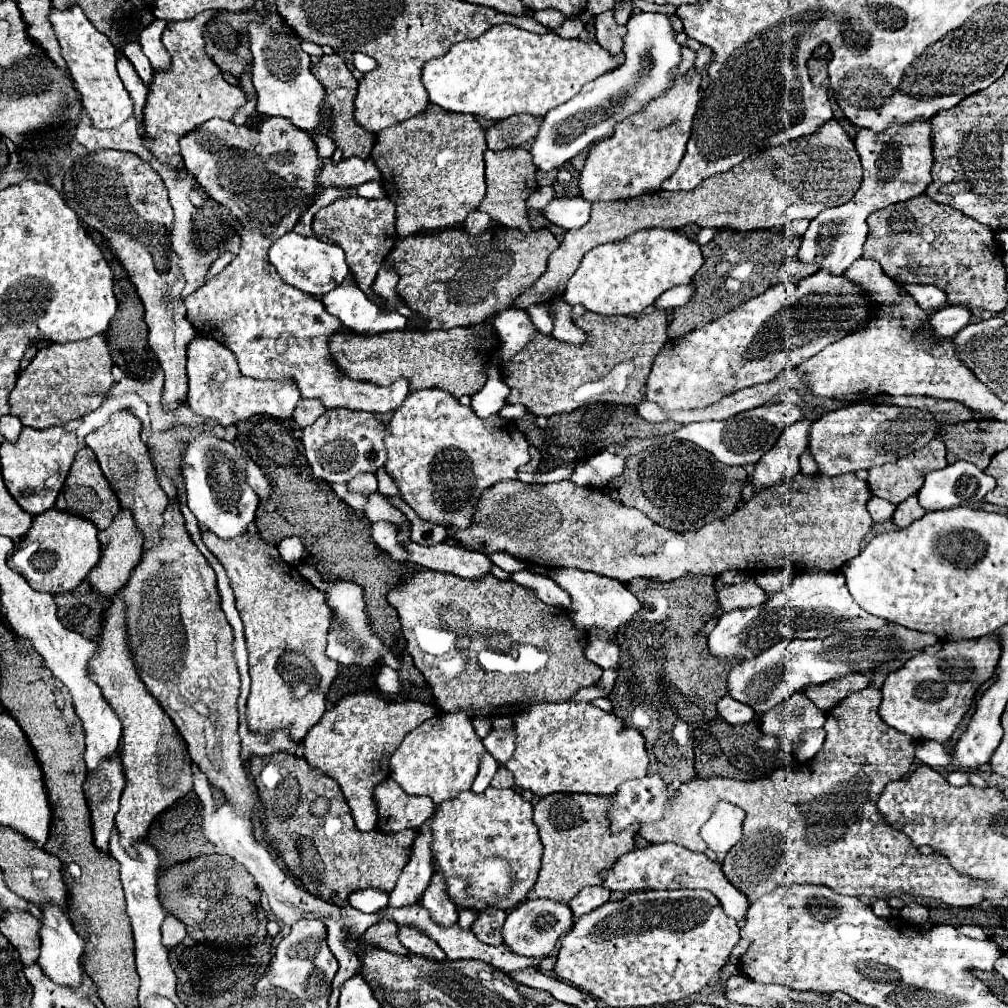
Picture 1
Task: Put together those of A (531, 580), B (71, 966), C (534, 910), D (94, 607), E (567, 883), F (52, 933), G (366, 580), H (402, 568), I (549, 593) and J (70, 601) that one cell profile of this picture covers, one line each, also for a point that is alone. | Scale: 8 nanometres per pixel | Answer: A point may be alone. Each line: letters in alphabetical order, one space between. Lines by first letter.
A I
B F
C
D J
E
G H

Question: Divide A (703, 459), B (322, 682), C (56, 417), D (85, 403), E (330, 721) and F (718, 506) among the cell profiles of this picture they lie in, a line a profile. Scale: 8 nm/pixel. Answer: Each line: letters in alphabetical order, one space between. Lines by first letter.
A F
B
C D
E

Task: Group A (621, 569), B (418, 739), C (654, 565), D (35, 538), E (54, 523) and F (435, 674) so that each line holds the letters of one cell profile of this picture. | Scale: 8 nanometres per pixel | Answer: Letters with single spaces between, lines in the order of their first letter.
A C
B
D E
F

